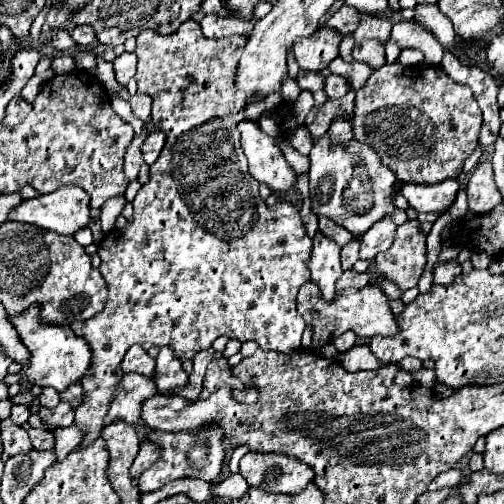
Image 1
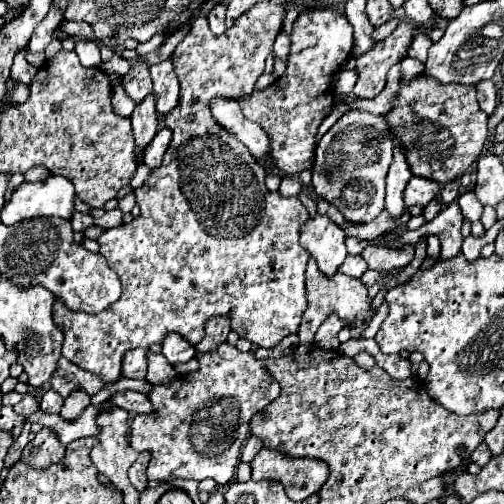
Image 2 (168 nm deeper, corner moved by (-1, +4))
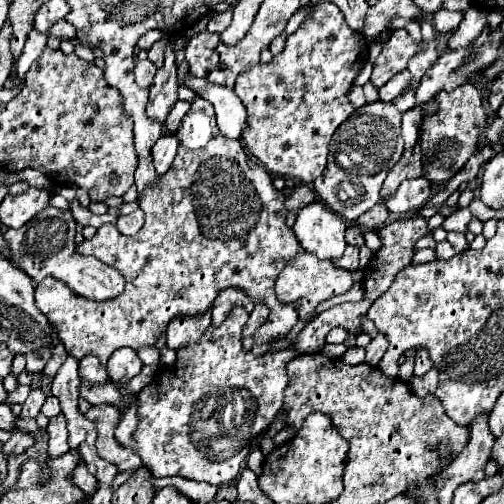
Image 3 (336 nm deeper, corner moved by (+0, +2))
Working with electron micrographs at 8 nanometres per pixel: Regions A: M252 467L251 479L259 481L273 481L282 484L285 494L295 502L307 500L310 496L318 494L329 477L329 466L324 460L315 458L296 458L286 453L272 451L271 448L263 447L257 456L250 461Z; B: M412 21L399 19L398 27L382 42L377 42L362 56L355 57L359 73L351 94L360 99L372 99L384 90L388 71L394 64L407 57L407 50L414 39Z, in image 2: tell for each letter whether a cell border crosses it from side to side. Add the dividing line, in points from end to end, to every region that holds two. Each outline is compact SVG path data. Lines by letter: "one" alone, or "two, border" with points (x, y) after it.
A: one
B: one

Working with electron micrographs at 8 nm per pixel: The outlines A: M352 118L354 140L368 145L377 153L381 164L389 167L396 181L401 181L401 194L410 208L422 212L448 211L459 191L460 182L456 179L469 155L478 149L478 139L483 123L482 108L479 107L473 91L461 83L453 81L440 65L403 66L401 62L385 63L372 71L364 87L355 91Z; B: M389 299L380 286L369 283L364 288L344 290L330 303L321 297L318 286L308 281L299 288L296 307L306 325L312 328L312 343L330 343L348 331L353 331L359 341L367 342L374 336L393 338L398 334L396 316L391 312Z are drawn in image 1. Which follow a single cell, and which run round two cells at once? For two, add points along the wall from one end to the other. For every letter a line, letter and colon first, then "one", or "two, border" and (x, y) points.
A: two, border (455, 178), (447, 178), (437, 183), (428, 184), (402, 183)
B: one

